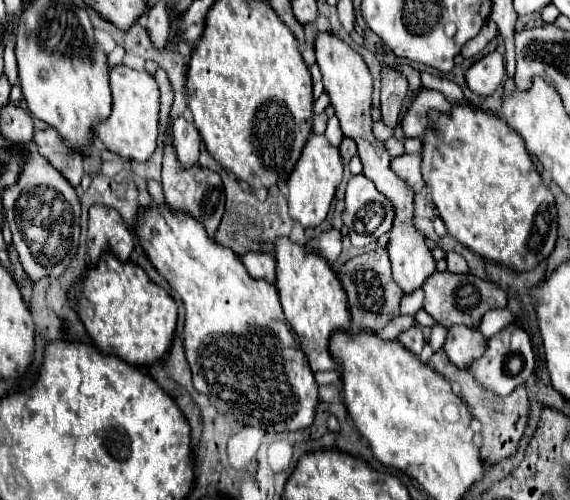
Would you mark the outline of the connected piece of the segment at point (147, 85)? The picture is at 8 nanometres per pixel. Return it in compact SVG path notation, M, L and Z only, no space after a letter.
M113 66L109 70L109 86L113 96L111 114L93 128L95 138L113 154L145 162L151 158L157 146L157 124L159 124L159 94L157 82L147 72L137 72L129 66Z

